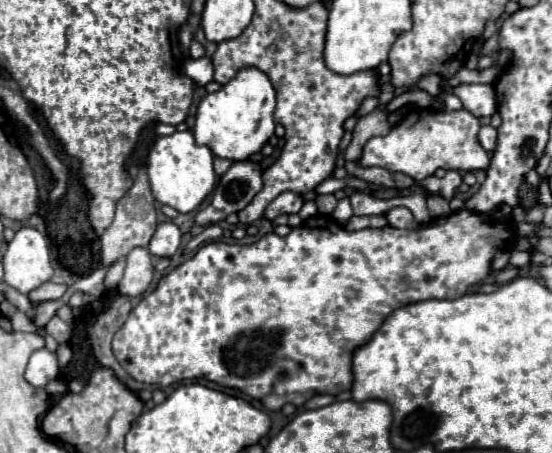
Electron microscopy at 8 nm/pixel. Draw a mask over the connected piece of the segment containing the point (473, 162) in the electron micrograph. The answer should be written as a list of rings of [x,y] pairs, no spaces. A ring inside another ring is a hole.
[[[414,109],[404,117],[404,129],[393,126],[388,135],[371,139],[371,166],[381,166],[392,173],[406,173],[416,181],[434,175],[440,167],[458,171],[486,171],[490,167],[490,157],[476,139],[478,127],[480,121],[468,111]]]

